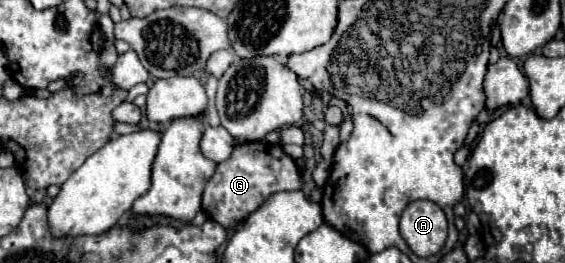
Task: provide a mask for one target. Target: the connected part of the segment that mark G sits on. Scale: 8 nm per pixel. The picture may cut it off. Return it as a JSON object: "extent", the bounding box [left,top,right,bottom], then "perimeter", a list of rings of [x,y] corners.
{"extent":[203,141,301,229],"perimeter":[[[249,141],[237,145],[233,155],[219,163],[213,177],[207,181],[203,191],[203,211],[209,219],[217,221],[225,229],[235,229],[241,221],[245,221],[267,195],[277,191],[295,191],[301,189],[301,173],[295,161],[283,151],[277,143],[267,141]]]}

